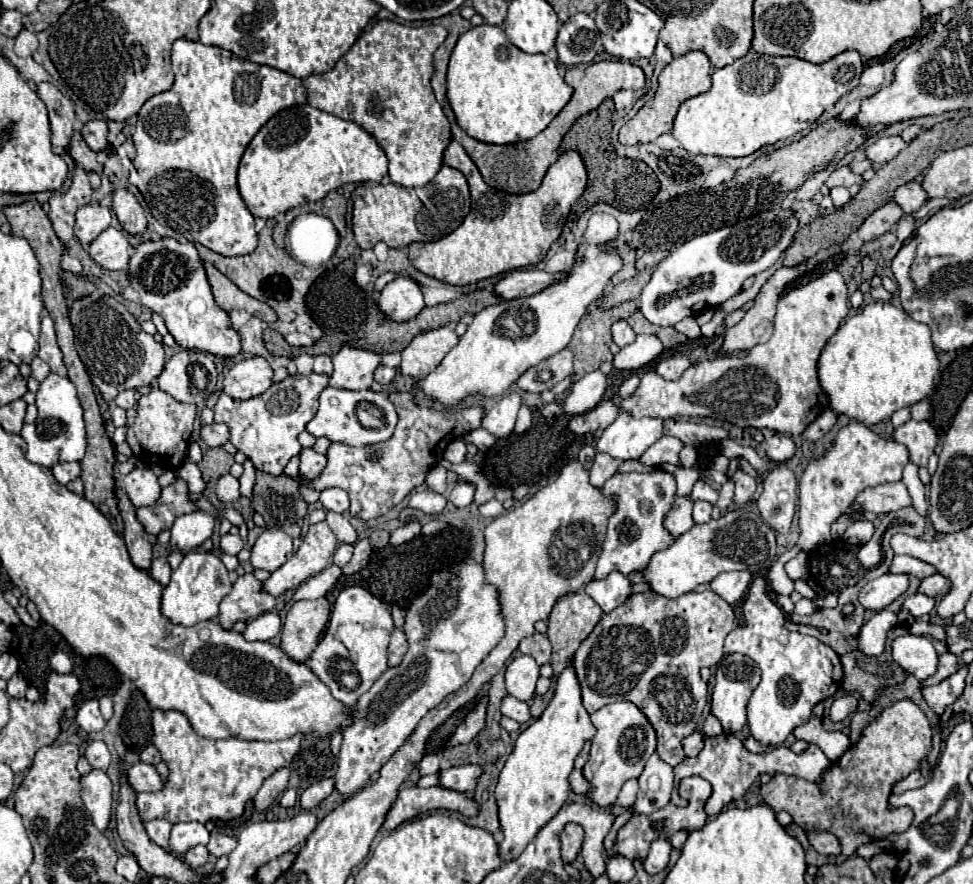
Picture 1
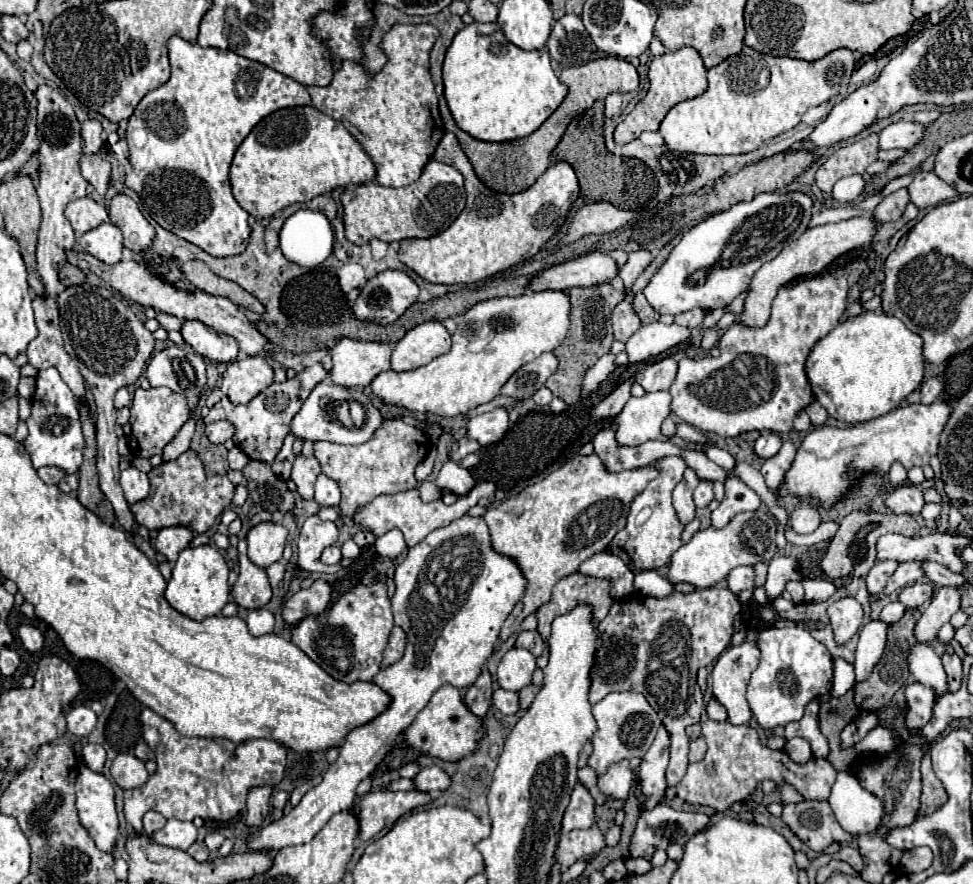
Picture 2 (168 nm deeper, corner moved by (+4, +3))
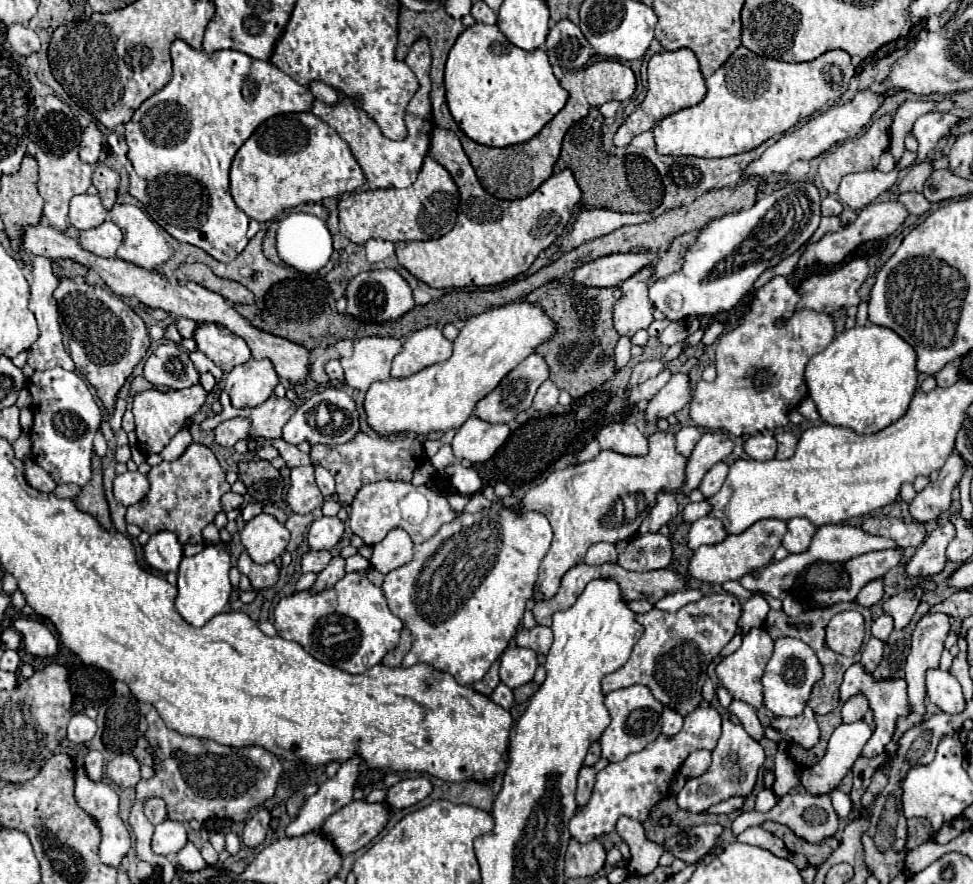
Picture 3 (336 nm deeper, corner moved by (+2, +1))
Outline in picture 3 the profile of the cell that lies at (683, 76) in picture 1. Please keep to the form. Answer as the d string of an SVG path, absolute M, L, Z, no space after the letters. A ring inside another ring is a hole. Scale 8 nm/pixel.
M677 49L677 51L665 51L665 53L657 53L649 59L647 65L647 73L649 73L649 87L647 87L647 95L643 99L643 103L625 119L625 123L617 129L613 143L617 147L625 147L631 143L633 135L639 135L643 131L653 129L661 119L665 119L671 113L677 113L681 109L693 107L697 103L703 101L707 87L705 87L705 79L699 71L699 63L697 57L691 49Z

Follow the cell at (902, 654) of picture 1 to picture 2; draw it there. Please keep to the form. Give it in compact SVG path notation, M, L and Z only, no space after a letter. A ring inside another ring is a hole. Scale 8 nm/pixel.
M927 643L911 645L907 657L909 657L907 659L909 671L921 685L935 689L939 695L943 695L947 691L947 681L945 681L941 657Z

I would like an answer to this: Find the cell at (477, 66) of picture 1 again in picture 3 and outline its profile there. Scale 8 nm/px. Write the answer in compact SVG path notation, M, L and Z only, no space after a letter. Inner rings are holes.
M483 23L467 27L451 47L445 65L445 89L449 111L459 123L461 131L475 143L487 147L509 147L529 141L565 107L569 97L569 93L555 79L547 53L543 49L523 51L509 43L497 25Z

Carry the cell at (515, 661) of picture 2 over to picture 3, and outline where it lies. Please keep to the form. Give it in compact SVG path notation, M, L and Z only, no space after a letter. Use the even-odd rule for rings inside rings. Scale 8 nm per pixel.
M509 647L501 655L501 665L499 665L501 681L511 689L525 685L533 679L537 665L539 663L535 651L529 651L525 647Z

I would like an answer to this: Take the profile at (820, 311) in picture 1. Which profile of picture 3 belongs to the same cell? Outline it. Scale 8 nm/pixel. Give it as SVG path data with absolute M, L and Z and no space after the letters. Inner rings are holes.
M783 275L771 277L759 291L757 297L745 315L745 321L733 329L731 333L725 333L717 341L717 379L713 383L699 381L693 389L693 399L689 405L691 419L697 427L703 427L707 431L727 431L729 435L753 435L753 433L767 433L781 429L789 423L787 413L807 395L803 371L813 355L817 355L821 349L825 349L835 335L833 319L825 313L809 311L809 309L795 309L799 301L797 289L793 289ZM783 319L785 323L781 327L775 327L775 321Z

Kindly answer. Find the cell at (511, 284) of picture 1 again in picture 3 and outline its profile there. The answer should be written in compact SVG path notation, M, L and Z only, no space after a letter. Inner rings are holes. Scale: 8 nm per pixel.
M615 253L595 263L585 263L573 273L575 283L589 287L615 287L633 277L637 271L651 267L651 253Z

